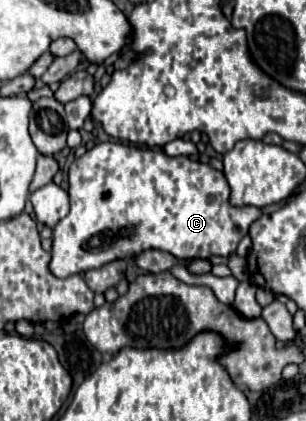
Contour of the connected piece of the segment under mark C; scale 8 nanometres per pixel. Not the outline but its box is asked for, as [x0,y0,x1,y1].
[50,142,270,278]

